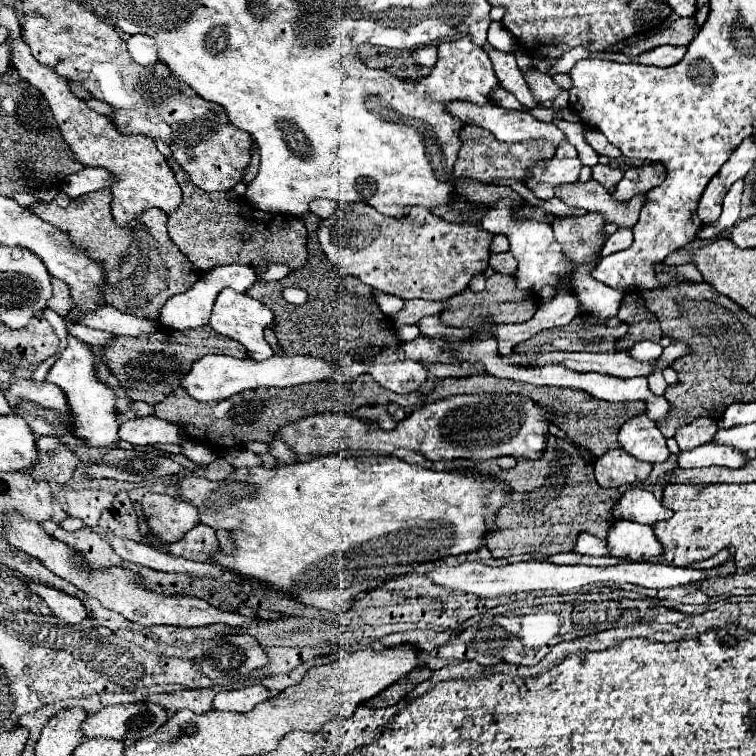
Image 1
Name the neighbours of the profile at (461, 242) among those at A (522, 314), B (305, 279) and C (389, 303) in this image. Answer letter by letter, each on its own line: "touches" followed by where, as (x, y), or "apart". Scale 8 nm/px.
A: touches (455, 294)
B: touches (353, 276)
C: touches (390, 293)

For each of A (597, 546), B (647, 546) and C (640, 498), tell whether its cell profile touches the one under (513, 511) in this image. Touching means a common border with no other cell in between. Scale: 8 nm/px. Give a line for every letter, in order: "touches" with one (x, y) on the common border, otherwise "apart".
A: touches (590, 535)
B: touches (609, 529)
C: touches (614, 504)

